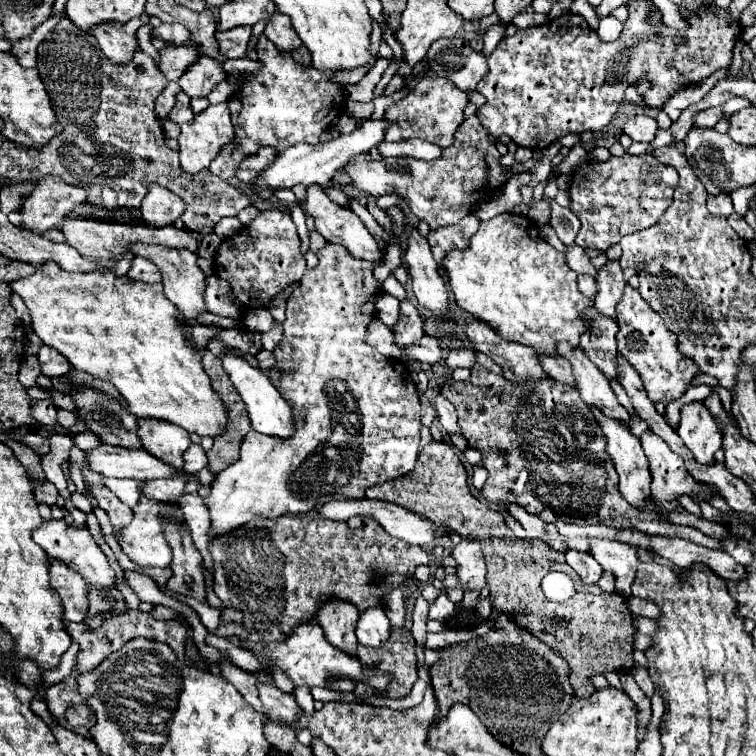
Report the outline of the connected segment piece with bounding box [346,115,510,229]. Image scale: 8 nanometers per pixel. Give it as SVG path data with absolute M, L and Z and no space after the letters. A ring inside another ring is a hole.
M472 115L458 127L452 147L446 147L442 157L436 161L412 157L372 161L368 155L358 155L346 165L346 171L358 189L374 197L396 193L410 205L418 219L424 219L430 229L438 229L458 223L472 211L474 205L498 191L510 179L510 169L500 163L500 157L496 143L490 139L488 131L484 131L478 117Z

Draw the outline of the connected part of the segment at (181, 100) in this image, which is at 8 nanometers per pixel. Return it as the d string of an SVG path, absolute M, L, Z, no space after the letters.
M180 91L176 95L176 105L170 111L170 119L174 119L176 123L182 125L182 123L192 121L192 117L194 117L194 113L190 109L190 99L188 99L188 95L184 95L184 91Z

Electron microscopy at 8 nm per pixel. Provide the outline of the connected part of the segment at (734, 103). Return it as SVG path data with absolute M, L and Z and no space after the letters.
M732 97L732 99L728 99L726 103L722 103L722 111L724 111L726 115L730 115L730 113L734 113L734 111L740 111L740 109L744 109L744 107L748 107L748 101L746 101L746 99L740 99L740 97Z

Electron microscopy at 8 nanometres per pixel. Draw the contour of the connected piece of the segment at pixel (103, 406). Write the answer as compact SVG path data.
M56 377L52 379L52 385L58 389L58 391L64 391L64 393L70 393L78 405L78 411L80 411L80 417L86 421L86 427L88 431L96 433L104 443L108 445L118 445L118 447L124 447L124 449L140 449L142 443L140 443L140 437L136 435L136 417L128 411L128 409L122 409L112 397L100 393L100 391L94 391L94 389L80 389L80 391L72 391L72 385L66 377Z

